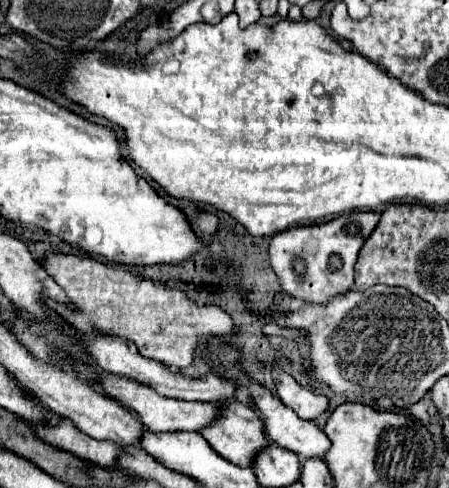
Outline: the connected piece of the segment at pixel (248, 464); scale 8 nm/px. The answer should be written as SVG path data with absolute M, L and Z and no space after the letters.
M227 400L225 408L221 412L221 418L217 422L213 422L211 426L203 428L201 436L211 444L211 448L219 456L223 456L225 460L229 460L237 466L243 466L243 468L253 468L259 450L265 450L271 444L269 438L265 438L265 424L261 422L259 414L251 406L245 406L237 400Z

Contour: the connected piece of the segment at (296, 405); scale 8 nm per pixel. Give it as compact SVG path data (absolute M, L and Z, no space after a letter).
M279 374L275 384L277 384L277 394L281 402L291 410L295 410L297 416L303 420L315 420L329 406L327 396L315 394L313 390L301 386L291 374Z

